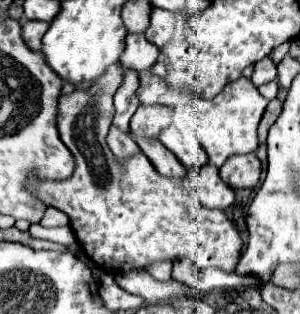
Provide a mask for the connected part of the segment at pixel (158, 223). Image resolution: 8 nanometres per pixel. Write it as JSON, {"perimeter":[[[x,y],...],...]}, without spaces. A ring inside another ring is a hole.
{"perimeter":[[[111,64],[103,76],[99,76],[91,88],[75,88],[71,94],[61,94],[57,104],[57,130],[63,144],[73,152],[77,160],[77,168],[71,178],[67,180],[39,180],[35,174],[27,178],[25,188],[37,196],[45,206],[53,206],[69,216],[69,224],[81,244],[83,252],[105,272],[121,274],[131,270],[141,270],[157,260],[179,260],[183,256],[191,256],[197,266],[221,268],[221,270],[235,270],[235,264],[241,256],[241,234],[237,232],[235,224],[227,218],[223,210],[203,208],[199,202],[199,194],[185,178],[167,178],[159,176],[155,168],[149,164],[149,158],[137,154],[119,166],[115,162],[113,152],[107,146],[107,132],[113,120],[113,96],[123,82],[123,68],[121,64]]]}

